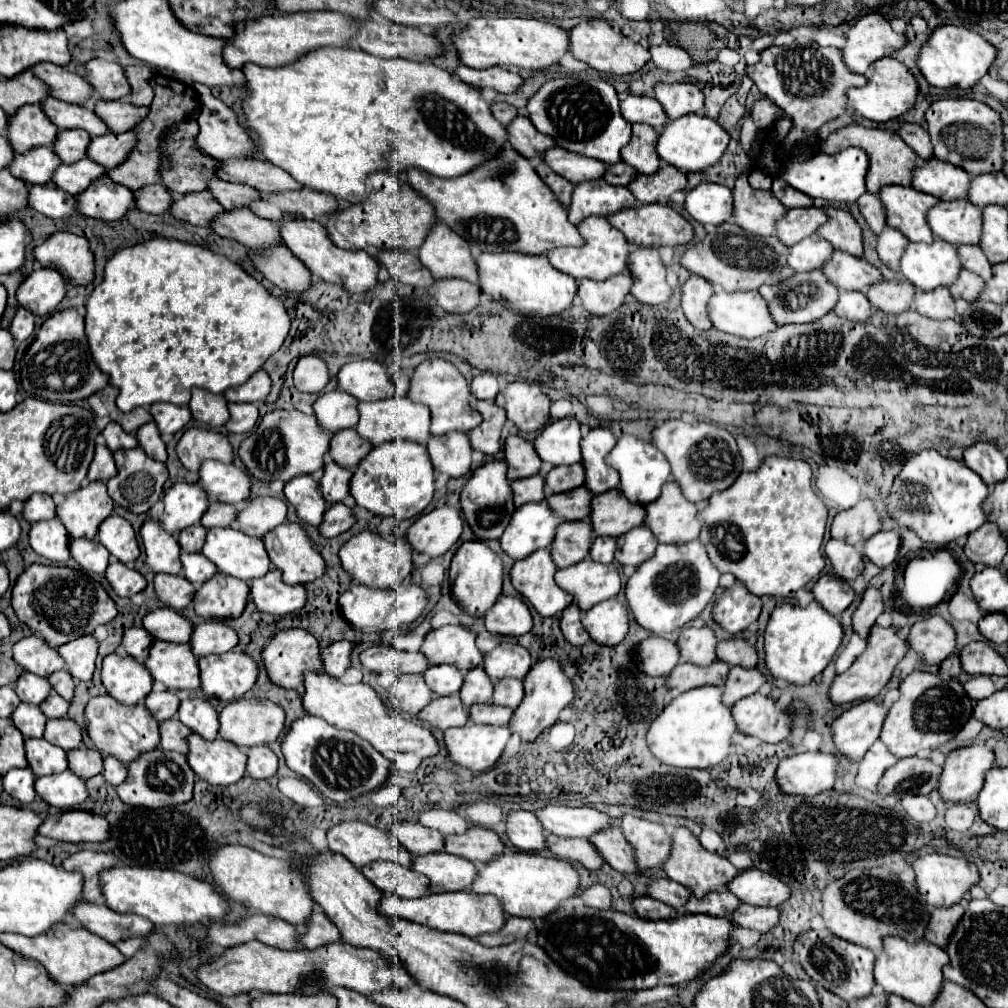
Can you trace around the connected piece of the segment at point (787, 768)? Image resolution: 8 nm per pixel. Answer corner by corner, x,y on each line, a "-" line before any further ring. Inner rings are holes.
802,752
790,758
780,760
776,770
776,782
780,784
780,790
788,796
804,796
812,798
822,790
830,790
838,778
838,758
832,754
822,752

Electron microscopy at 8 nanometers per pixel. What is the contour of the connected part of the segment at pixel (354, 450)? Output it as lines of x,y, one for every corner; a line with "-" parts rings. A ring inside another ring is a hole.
340,430
332,436
330,440
330,458
342,466
342,468
352,468
356,466
368,452
372,450
372,446
366,440
360,440
360,436
356,434
356,430

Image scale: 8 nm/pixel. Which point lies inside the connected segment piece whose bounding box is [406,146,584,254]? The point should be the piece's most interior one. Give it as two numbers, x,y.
502,206

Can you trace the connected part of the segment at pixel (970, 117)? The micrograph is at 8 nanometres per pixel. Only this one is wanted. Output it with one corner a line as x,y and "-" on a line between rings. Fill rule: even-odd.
944,98
932,102
926,112
926,122
934,146
934,156
938,160
960,166
972,176
980,176
984,172
1000,172
1004,168
1002,118
1000,112
992,110
984,102
970,98

